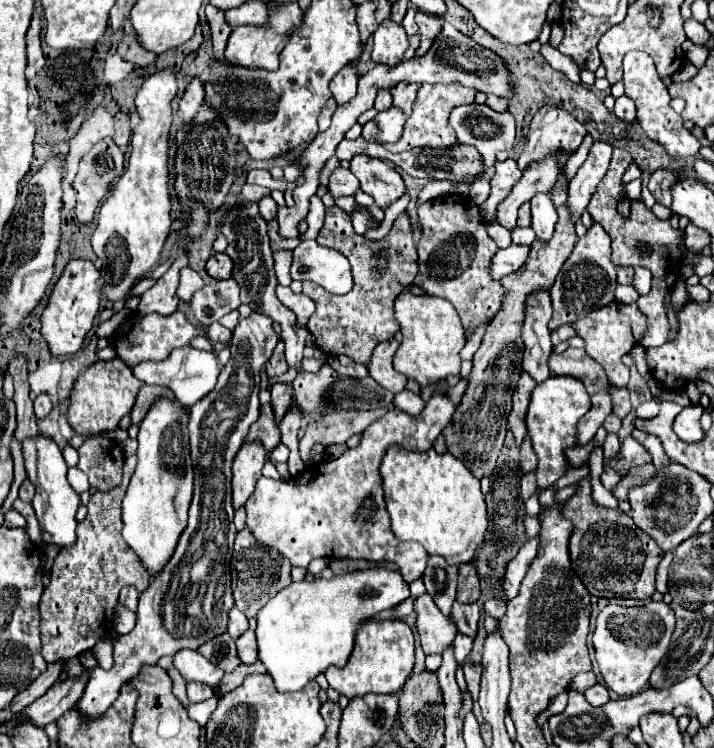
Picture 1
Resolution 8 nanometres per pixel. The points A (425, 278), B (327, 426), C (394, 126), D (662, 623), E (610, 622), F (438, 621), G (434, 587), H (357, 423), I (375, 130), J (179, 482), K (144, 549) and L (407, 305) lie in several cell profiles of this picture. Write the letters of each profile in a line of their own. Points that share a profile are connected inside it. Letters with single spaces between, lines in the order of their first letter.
A
B H
C I
D E
F
G
J K
L

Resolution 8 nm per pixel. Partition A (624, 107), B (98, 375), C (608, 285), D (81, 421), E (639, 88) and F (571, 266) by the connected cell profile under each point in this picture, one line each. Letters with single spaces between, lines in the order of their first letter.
A
B D
C F
E

